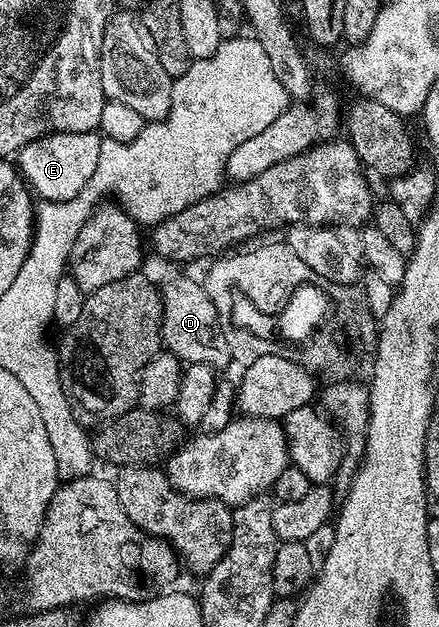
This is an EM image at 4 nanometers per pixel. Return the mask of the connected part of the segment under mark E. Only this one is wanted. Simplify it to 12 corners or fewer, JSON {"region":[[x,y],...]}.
{"region":[[54,131],[17,152],[23,182],[64,203],[89,185],[104,136]]}

